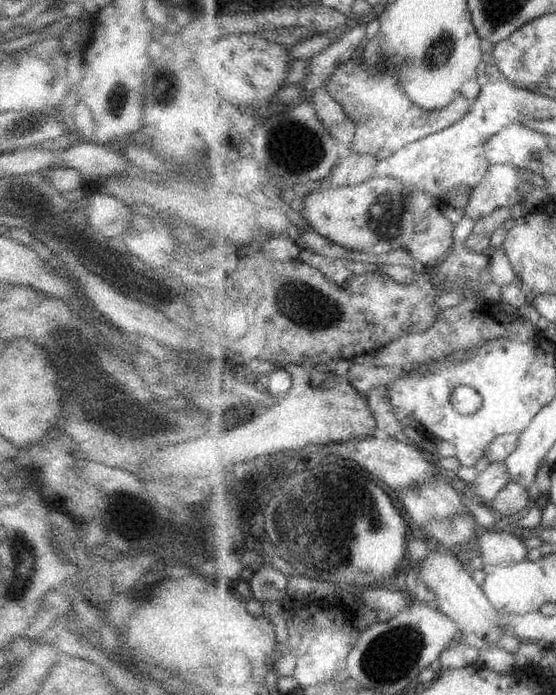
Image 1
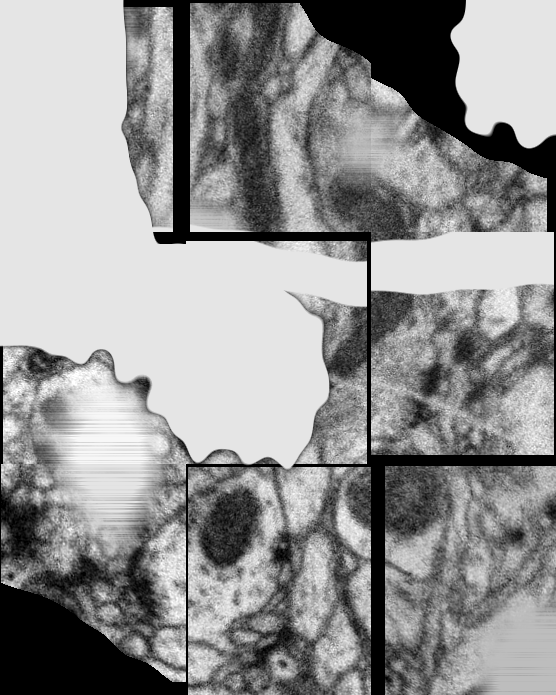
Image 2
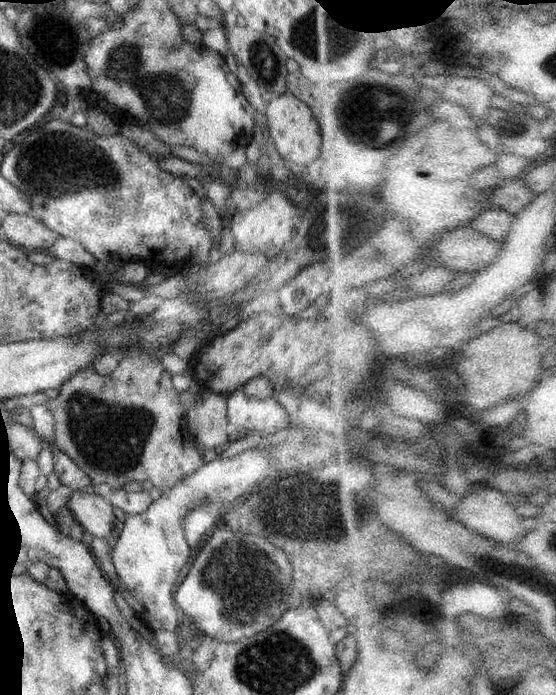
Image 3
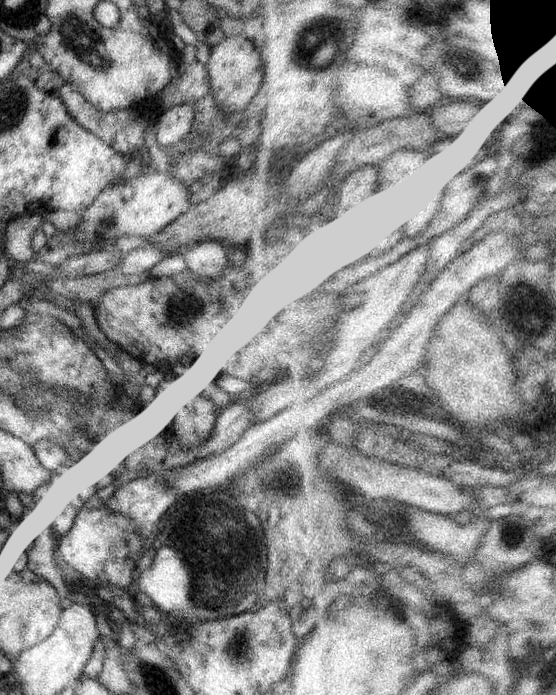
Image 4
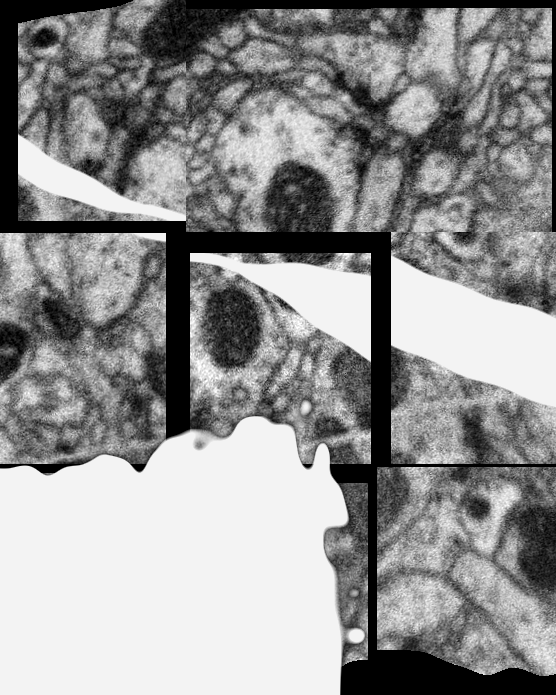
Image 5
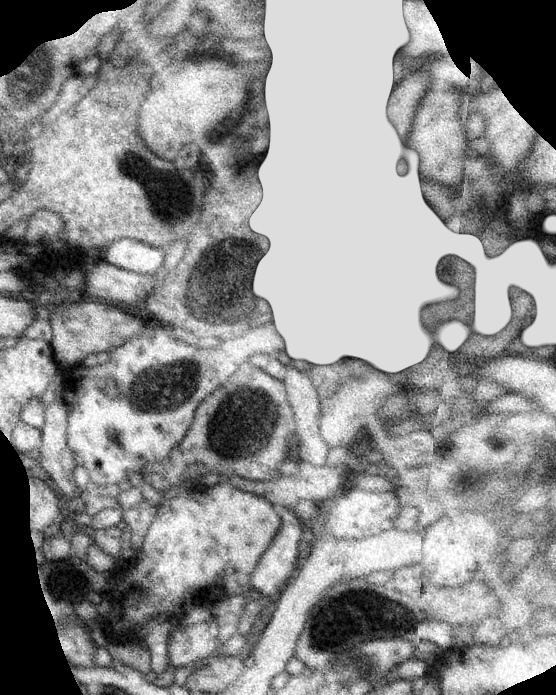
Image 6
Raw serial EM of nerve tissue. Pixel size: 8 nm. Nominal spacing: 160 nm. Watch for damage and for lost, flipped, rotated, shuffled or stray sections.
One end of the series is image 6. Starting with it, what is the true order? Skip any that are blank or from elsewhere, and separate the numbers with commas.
6, 5, 2, 1, 4, 3

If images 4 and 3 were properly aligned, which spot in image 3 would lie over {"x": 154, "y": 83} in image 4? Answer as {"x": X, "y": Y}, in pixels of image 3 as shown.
{"x": 223, "y": 118}

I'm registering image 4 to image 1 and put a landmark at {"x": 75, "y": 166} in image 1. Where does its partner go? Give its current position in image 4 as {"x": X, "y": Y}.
{"x": 434, "y": 128}

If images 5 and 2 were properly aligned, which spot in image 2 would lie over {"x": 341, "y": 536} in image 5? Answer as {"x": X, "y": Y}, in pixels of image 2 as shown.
{"x": 378, "y": 232}

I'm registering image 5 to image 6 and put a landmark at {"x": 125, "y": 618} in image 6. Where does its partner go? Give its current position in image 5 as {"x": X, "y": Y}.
{"x": 119, "y": 90}

